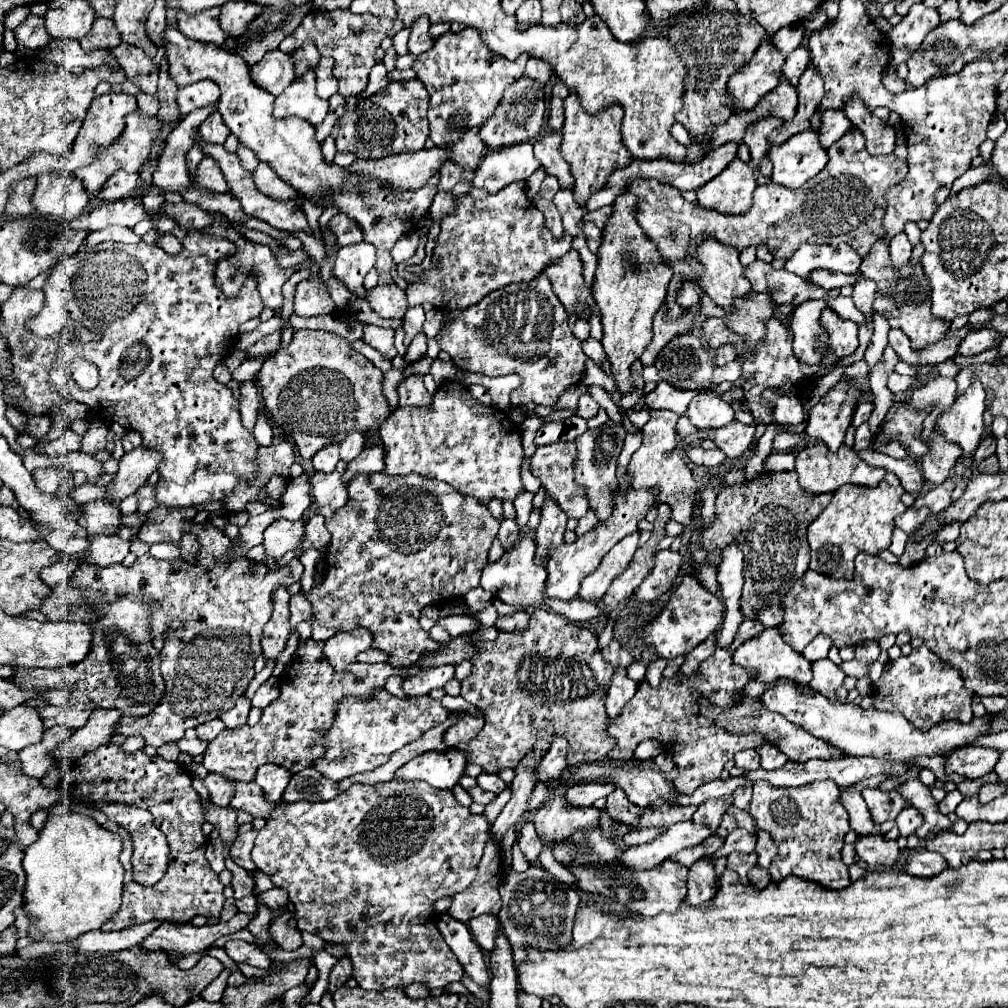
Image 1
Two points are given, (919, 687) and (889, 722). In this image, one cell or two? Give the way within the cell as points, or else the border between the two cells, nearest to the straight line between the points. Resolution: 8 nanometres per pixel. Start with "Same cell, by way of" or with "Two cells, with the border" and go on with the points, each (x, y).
Two cells, with the border (873, 707), (879, 711), (902, 713), (915, 729), (920, 730), (932, 729), (935, 725), (950, 720), (967, 724), (973, 720), (974, 716)

